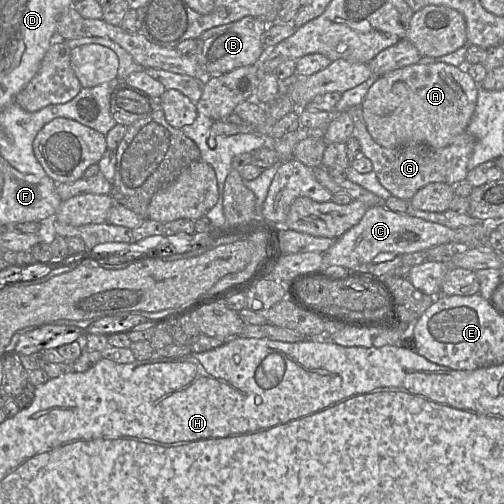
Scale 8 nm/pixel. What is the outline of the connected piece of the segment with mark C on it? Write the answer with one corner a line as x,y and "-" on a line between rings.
383,205
369,207
362,219
323,253
321,268
316,272
329,274
334,269
353,271
360,269
361,265
370,262
382,252
406,254
444,244
457,243
473,245
475,242
485,242
486,228
477,223
473,226
450,228
439,223
430,222
422,218
404,213
391,211

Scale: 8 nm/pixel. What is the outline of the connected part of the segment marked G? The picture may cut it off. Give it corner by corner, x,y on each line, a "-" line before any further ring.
362,106
352,107
346,112
351,115
354,123
352,136
359,141
362,154
371,160
373,171
376,173
379,182
392,195
410,200
420,188
430,182
444,182
451,185
466,179
468,161
475,145
474,137
467,131
459,134
450,145
443,148
433,148
425,144
385,148
376,143
369,134
363,117

